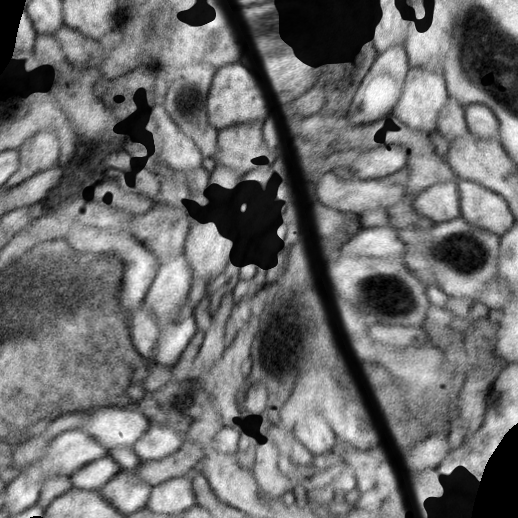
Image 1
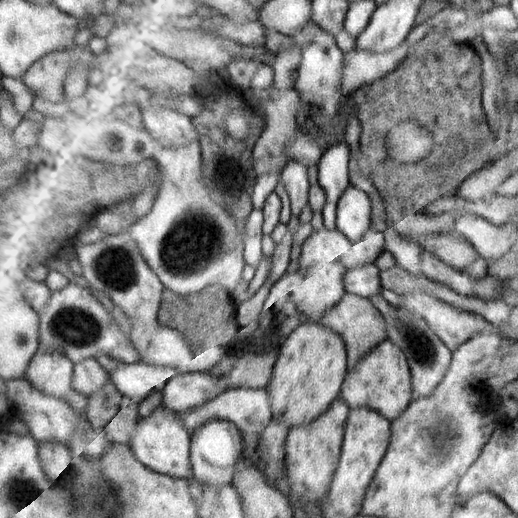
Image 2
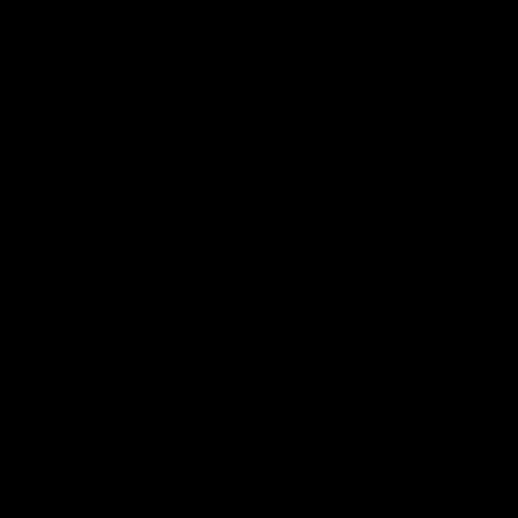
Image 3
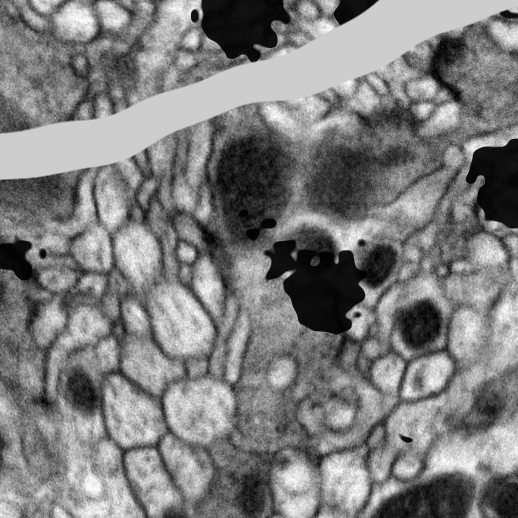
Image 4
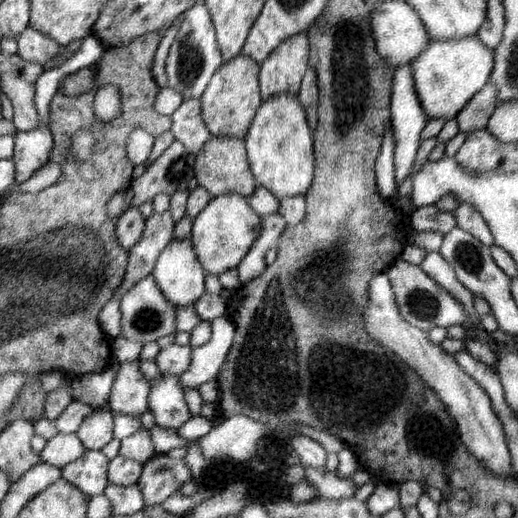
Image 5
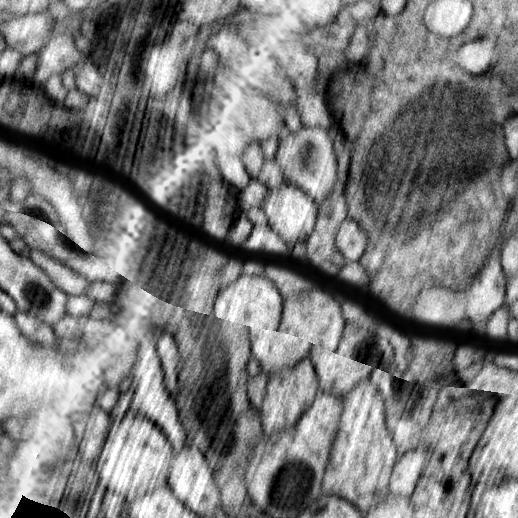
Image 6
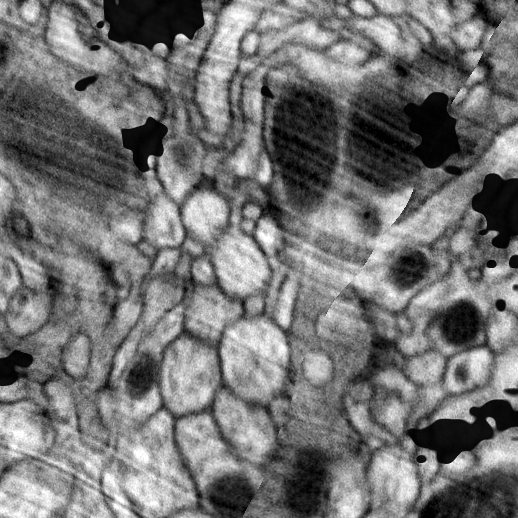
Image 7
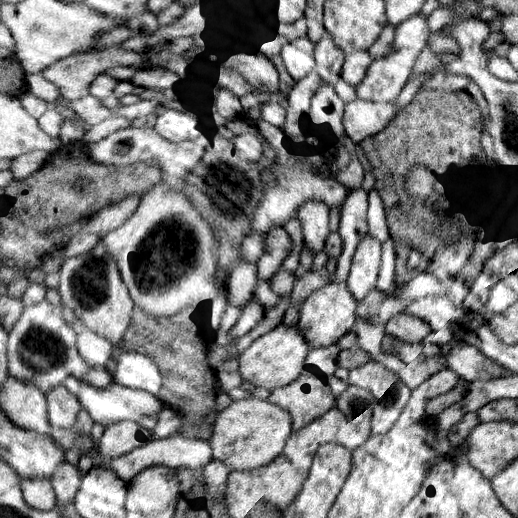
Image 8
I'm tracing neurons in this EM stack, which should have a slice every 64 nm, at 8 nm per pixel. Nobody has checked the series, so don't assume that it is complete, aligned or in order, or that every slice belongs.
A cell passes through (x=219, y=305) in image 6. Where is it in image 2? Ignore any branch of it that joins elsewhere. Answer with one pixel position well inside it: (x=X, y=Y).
(x=311, y=369)

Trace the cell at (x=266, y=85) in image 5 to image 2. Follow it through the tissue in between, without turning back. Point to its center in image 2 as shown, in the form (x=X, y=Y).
(x=312, y=458)

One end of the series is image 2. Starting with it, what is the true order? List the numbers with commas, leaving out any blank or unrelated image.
2, 8, 1, 4, 7, 5, 6

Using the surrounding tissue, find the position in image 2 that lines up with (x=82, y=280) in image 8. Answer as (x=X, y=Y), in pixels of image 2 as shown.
(x=104, y=267)

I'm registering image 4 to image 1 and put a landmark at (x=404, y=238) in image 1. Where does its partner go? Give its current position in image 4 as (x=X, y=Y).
(x=374, y=329)

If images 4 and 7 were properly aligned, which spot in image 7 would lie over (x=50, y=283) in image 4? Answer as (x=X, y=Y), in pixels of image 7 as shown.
(x=125, y=279)

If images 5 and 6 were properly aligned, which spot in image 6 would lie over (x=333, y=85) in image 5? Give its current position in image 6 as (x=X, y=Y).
(x=232, y=402)

